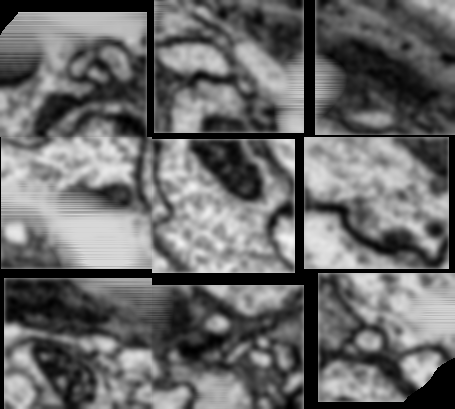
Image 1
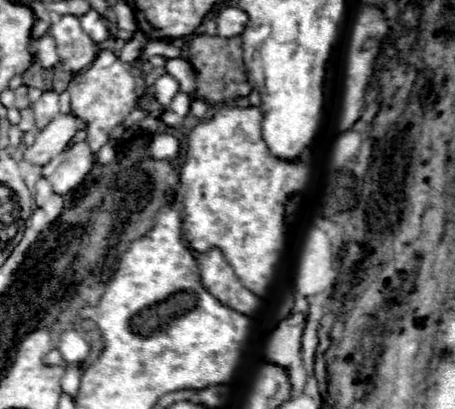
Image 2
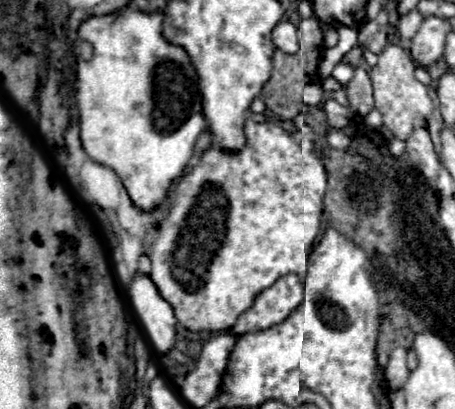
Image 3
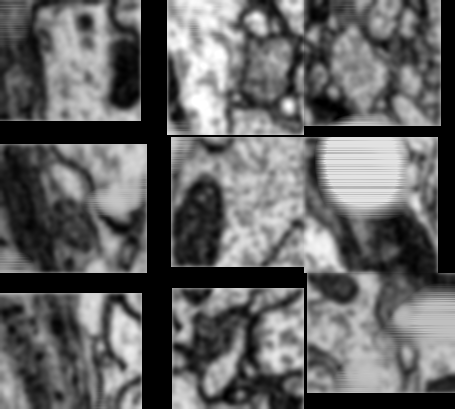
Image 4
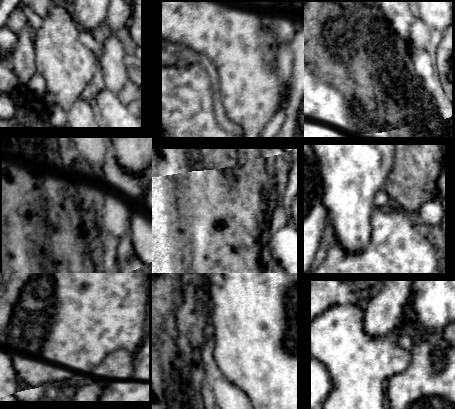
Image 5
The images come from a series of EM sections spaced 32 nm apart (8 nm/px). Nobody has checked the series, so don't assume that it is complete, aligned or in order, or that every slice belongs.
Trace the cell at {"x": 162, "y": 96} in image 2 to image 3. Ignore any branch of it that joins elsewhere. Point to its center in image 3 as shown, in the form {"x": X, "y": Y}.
{"x": 344, "y": 73}

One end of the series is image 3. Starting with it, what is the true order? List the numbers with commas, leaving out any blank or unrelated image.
3, 5, 4, 2, 1

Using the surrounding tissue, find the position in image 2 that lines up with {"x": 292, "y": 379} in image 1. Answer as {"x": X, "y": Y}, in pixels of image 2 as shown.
{"x": 168, "y": 53}

